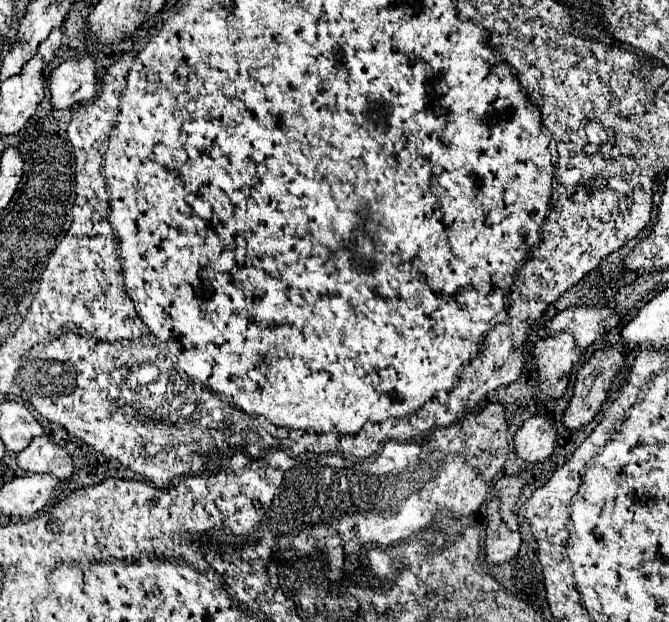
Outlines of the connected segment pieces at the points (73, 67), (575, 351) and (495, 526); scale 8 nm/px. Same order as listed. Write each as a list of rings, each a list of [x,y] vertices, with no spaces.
[[[81,55],[63,61],[49,77],[49,91],[51,103],[57,109],[69,109],[75,103],[93,99],[97,93],[95,57]]]
[[[559,333],[555,337],[545,337],[535,343],[533,355],[537,357],[539,389],[541,399],[557,399],[565,393],[569,375],[575,365],[585,357],[585,351],[575,343],[571,333]]]
[[[499,503],[487,505],[487,537],[485,537],[485,551],[487,563],[507,563],[521,547],[519,531],[511,531],[501,515]]]

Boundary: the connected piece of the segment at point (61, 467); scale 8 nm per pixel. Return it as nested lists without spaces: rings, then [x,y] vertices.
[[[47,435],[35,437],[31,445],[17,455],[17,465],[29,473],[51,473],[59,479],[73,475],[73,459],[63,447],[47,441]]]

